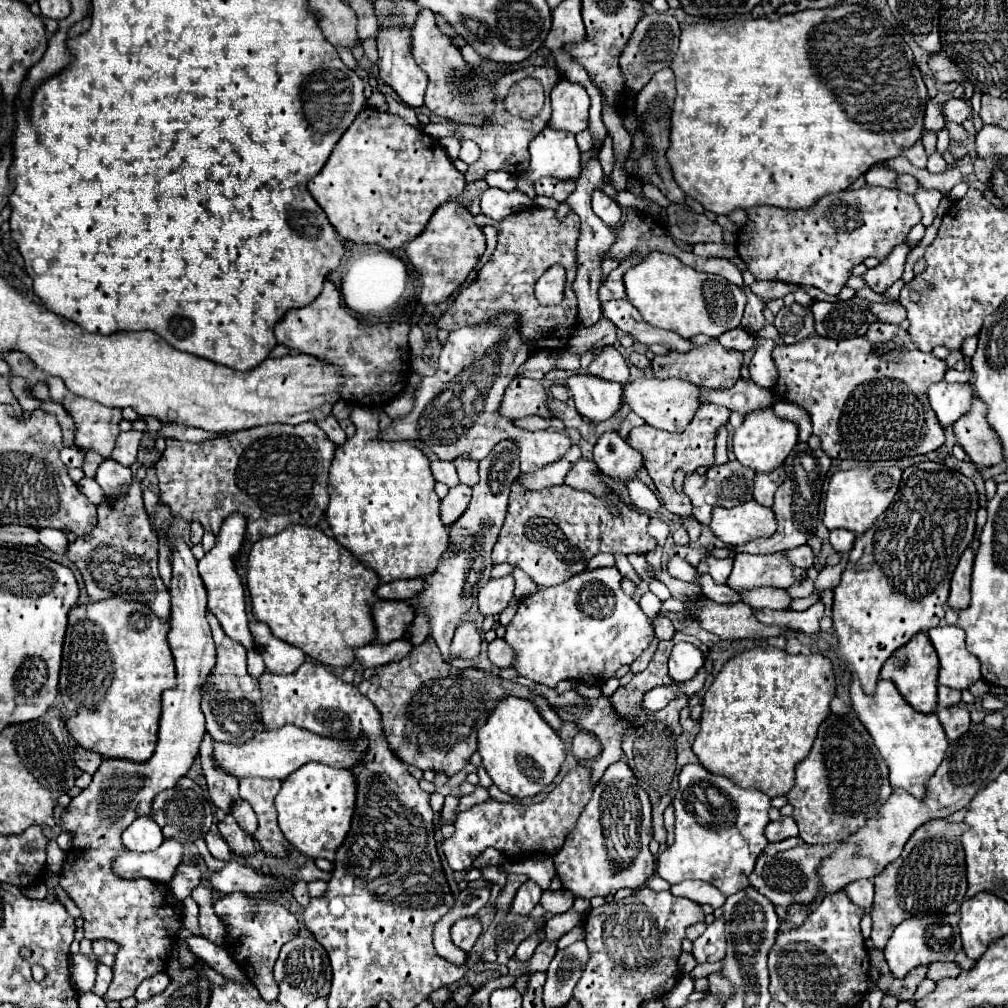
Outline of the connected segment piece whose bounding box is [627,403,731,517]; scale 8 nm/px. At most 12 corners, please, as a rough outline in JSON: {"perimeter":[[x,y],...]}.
{"perimeter":[[705,403],[683,433],[643,425],[627,441],[643,455],[661,503],[691,515],[673,473],[715,463],[729,409]]}

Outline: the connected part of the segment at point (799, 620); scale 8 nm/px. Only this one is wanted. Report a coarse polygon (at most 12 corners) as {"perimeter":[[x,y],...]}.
{"perimeter":[[823,603],[807,611],[757,609],[755,619],[765,625],[789,625],[803,633],[817,633]]}

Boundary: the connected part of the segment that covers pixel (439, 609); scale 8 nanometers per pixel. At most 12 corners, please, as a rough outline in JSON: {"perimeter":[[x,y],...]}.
{"perimeter":[[515,441],[479,463],[481,481],[449,551],[409,599],[447,661],[449,633],[477,601],[519,477]]}

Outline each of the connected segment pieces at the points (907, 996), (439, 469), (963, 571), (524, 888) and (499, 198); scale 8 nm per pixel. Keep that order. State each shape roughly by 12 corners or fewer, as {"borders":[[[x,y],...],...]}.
{"borders":[[[927,967],[913,969],[903,979],[893,973],[881,975],[877,987],[911,1001],[917,985],[925,979]],[[433,461],[435,481],[449,487],[459,485],[453,463]],[[973,551],[959,559],[947,605],[955,611],[969,605]],[[525,881],[515,899],[513,911],[529,915],[539,903],[541,887]],[[487,189],[481,211],[495,221],[533,207],[521,191]]]}

